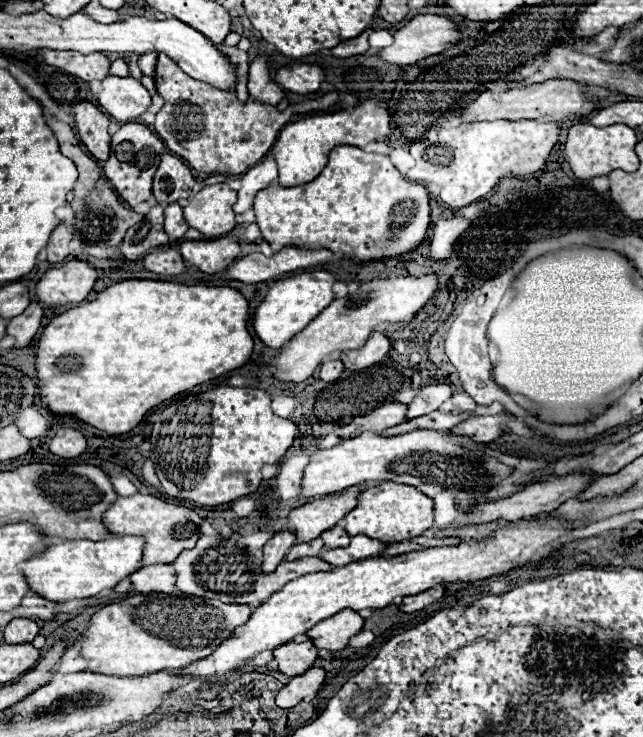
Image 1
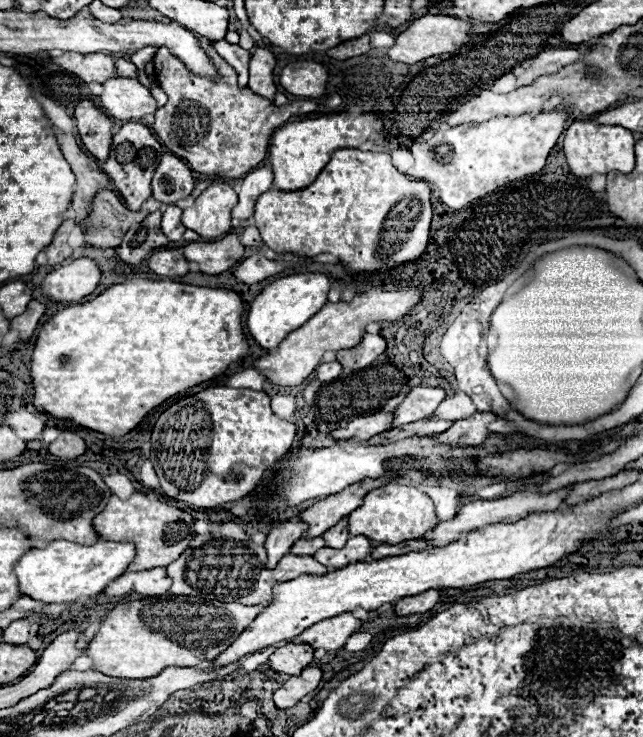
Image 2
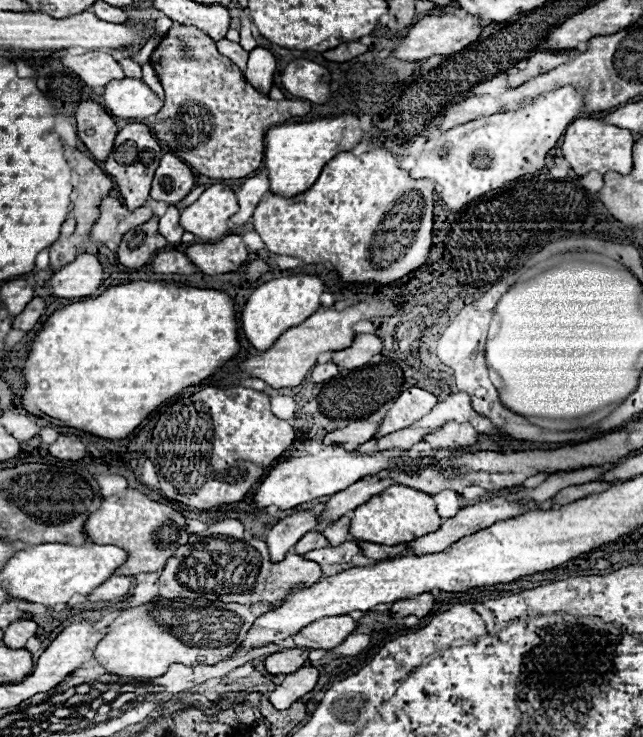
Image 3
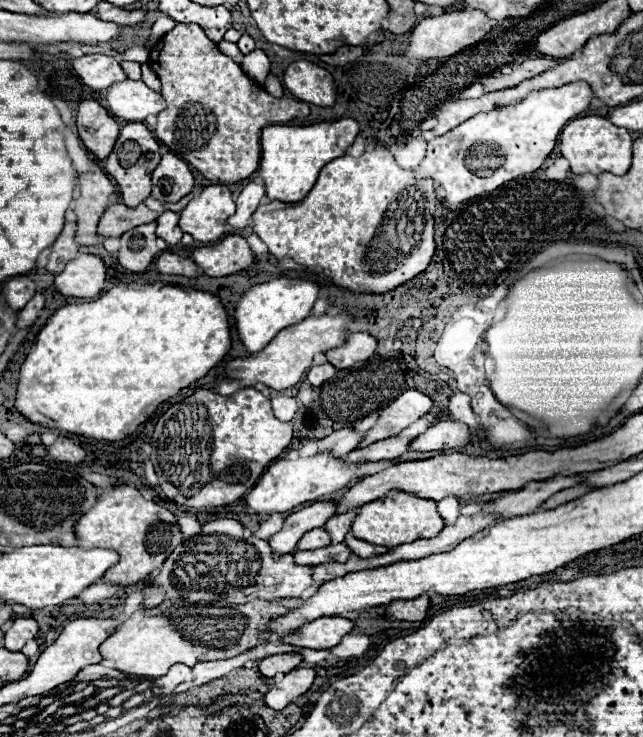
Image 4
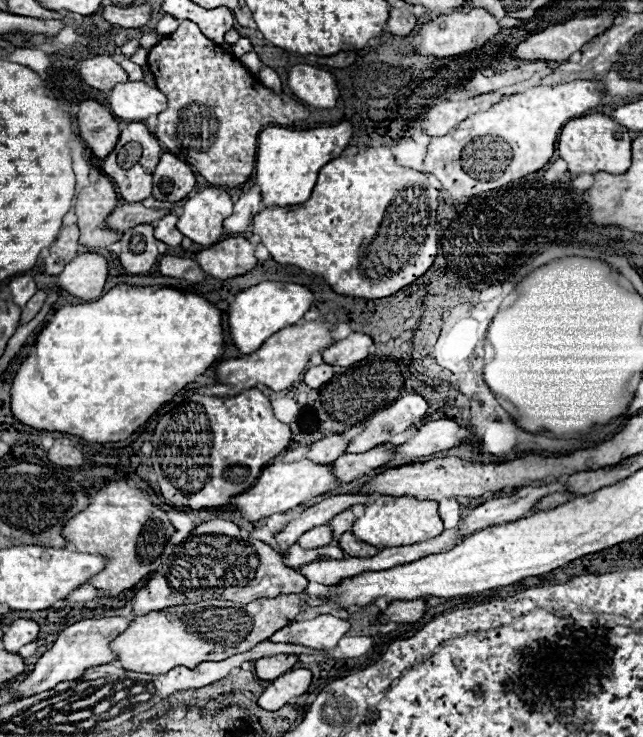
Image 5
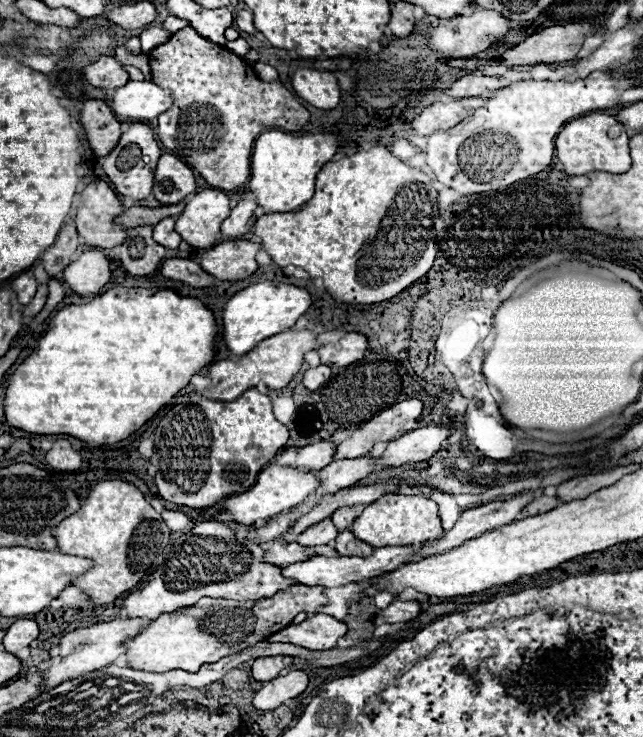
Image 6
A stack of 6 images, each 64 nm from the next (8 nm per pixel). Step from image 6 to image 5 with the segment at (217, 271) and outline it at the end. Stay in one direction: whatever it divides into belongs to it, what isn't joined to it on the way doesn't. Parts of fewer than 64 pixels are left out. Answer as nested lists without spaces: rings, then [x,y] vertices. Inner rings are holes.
[[[234,236],[200,250],[196,262],[208,276],[224,280],[250,272],[258,260],[254,258],[254,244],[242,236]]]

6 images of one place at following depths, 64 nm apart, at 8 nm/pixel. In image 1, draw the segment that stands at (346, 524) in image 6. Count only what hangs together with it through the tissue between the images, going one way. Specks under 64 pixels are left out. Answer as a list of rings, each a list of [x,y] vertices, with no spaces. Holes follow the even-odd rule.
[[[342,522],[336,524],[334,528],[330,528],[328,532],[324,532],[320,538],[324,540],[324,546],[326,548],[344,548],[344,546],[350,544],[350,536],[344,530],[344,524]]]

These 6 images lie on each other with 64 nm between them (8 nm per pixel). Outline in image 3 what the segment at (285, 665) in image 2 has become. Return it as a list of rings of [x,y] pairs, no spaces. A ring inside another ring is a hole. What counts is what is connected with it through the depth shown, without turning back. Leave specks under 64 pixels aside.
[[[288,648],[276,654],[270,654],[264,662],[270,674],[290,674],[298,672],[308,662],[308,650],[302,648]]]

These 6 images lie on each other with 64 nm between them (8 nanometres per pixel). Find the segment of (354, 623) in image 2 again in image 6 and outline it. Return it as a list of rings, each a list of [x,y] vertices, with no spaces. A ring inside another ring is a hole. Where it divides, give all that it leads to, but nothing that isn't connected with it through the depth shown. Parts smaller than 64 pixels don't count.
[[[318,614],[314,618],[306,618],[300,624],[290,624],[282,632],[272,634],[270,642],[288,642],[296,644],[308,650],[328,650],[336,648],[338,638],[342,638],[348,632],[348,626],[344,622],[324,622],[324,618],[332,618],[328,614]]]

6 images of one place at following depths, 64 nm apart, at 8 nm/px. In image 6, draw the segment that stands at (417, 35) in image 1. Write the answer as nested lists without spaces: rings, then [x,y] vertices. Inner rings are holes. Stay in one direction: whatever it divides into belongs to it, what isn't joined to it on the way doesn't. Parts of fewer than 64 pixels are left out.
[[[474,10],[470,16],[454,16],[448,20],[440,20],[440,24],[436,28],[430,28],[428,32],[428,48],[434,52],[442,52],[442,54],[452,54],[452,52],[460,52],[460,56],[472,56],[476,52],[486,50],[492,42],[496,42],[500,36],[504,36],[508,32],[508,20],[502,18],[498,12],[494,10]]]

